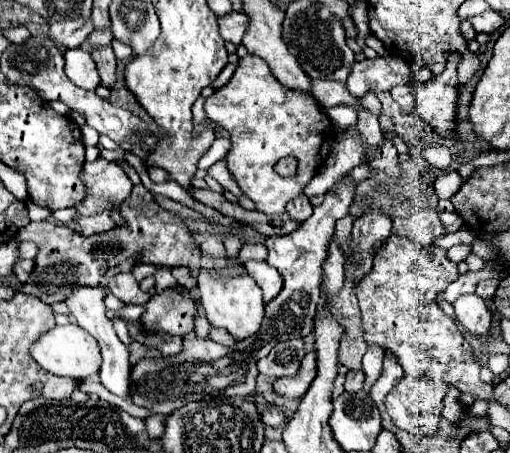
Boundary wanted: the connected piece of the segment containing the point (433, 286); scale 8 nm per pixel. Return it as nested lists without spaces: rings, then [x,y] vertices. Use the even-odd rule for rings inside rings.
[[[393,234],[377,250],[371,274],[365,276],[361,284],[357,284],[357,300],[363,318],[365,342],[371,346],[381,346],[383,350],[391,352],[405,372],[403,380],[385,398],[387,414],[391,416],[397,428],[407,430],[413,436],[433,436],[437,432],[443,410],[443,396],[449,386],[455,386],[459,392],[469,392],[475,398],[493,398],[493,386],[481,382],[479,378],[481,364],[475,358],[471,344],[465,340],[457,322],[449,318],[437,304],[437,296],[441,294],[441,290],[445,290],[457,278],[459,278],[457,264],[447,258],[445,248],[439,248],[435,244],[419,246],[411,242],[407,236]]]

